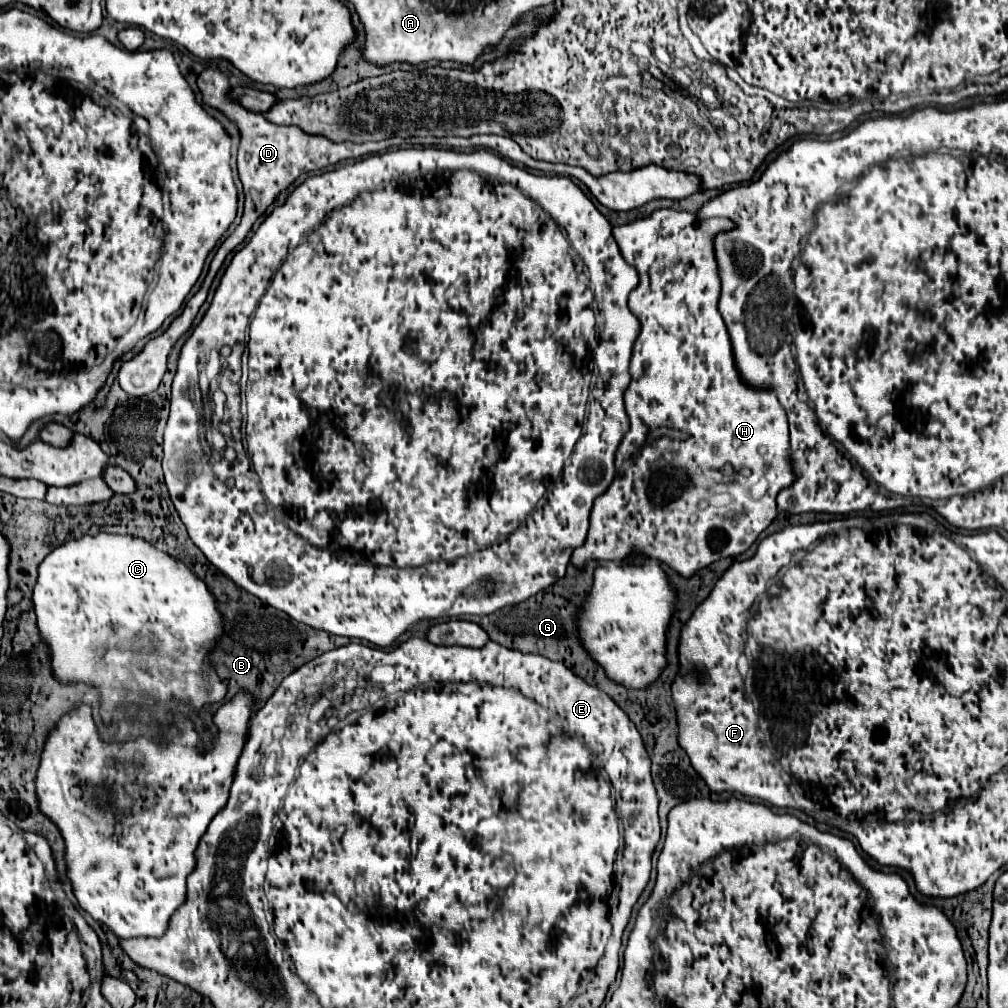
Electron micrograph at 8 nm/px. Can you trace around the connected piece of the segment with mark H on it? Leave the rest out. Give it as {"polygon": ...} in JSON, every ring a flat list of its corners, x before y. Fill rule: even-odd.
{"polygon":[[661,208,655,210,651,216,641,218,637,222,631,224,623,224,613,228,613,236,619,244,619,250,623,254,623,258,633,264,639,272,639,286,629,294,629,308,631,312,637,316,637,320,641,322,641,332,635,340,633,346,633,356,631,356,631,384,625,390,625,410,629,416,629,432,625,434,625,438,621,440,617,452,615,452,615,480,611,482,611,486,607,488,605,494,601,494,597,498,597,502,593,504,591,510,591,526,589,526,589,534,587,540,581,548,577,548,573,552,571,564,575,568,585,568,585,564,589,560,625,560,631,554,643,554,647,558,655,558,663,564,667,564,669,568,673,568,679,576,683,578,691,578,697,570,707,568,709,564,721,560,721,558,729,558,729,556,737,556,743,554,751,548,751,544,759,538,759,534,773,522,773,518,777,516,777,494,783,488,789,488,795,478,797,472,793,470,793,460,791,460,791,450,789,450,789,428,787,428,787,414,783,410,783,406,779,404,777,396,773,394,771,388,753,388,749,384,743,382,737,366,735,366,735,358,733,358,733,348,731,348,731,338,729,332,725,328,725,322,717,310,717,302,719,302,719,294,721,294,721,280,719,280,719,266,717,266,717,258,713,252,713,238,721,232,729,232,733,230,735,222,727,220,727,218,707,218,707,220,699,220,695,214,691,212,677,212,673,208],[723,464,731,464,735,470,741,468,749,468,751,474,755,478,761,478,765,474,769,488,767,494,761,500,753,500,749,496,747,486,743,484,731,484,727,482,727,478,719,472,719,468],[689,486,689,496,681,496,681,492]]}

